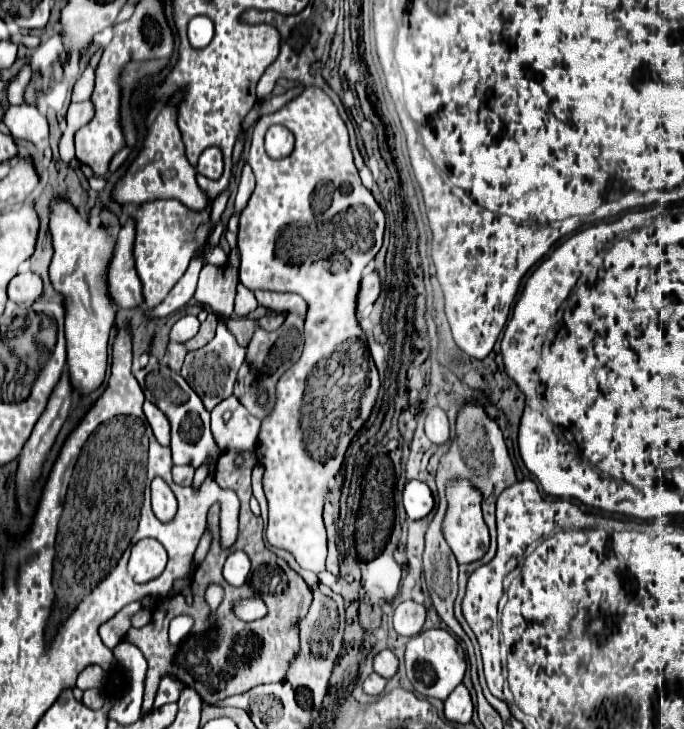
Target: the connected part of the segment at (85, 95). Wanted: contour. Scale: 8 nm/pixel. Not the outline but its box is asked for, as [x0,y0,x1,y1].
[72,66,94,102]

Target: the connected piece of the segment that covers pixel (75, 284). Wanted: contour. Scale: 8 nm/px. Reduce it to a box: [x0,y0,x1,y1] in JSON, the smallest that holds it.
[50,200,114,394]

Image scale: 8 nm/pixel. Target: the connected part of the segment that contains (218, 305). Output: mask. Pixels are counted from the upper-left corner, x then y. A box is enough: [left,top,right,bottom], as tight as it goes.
[194,262,238,318]

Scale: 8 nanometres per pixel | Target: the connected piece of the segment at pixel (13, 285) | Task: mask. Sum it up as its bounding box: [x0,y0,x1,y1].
[8,272,44,304]

